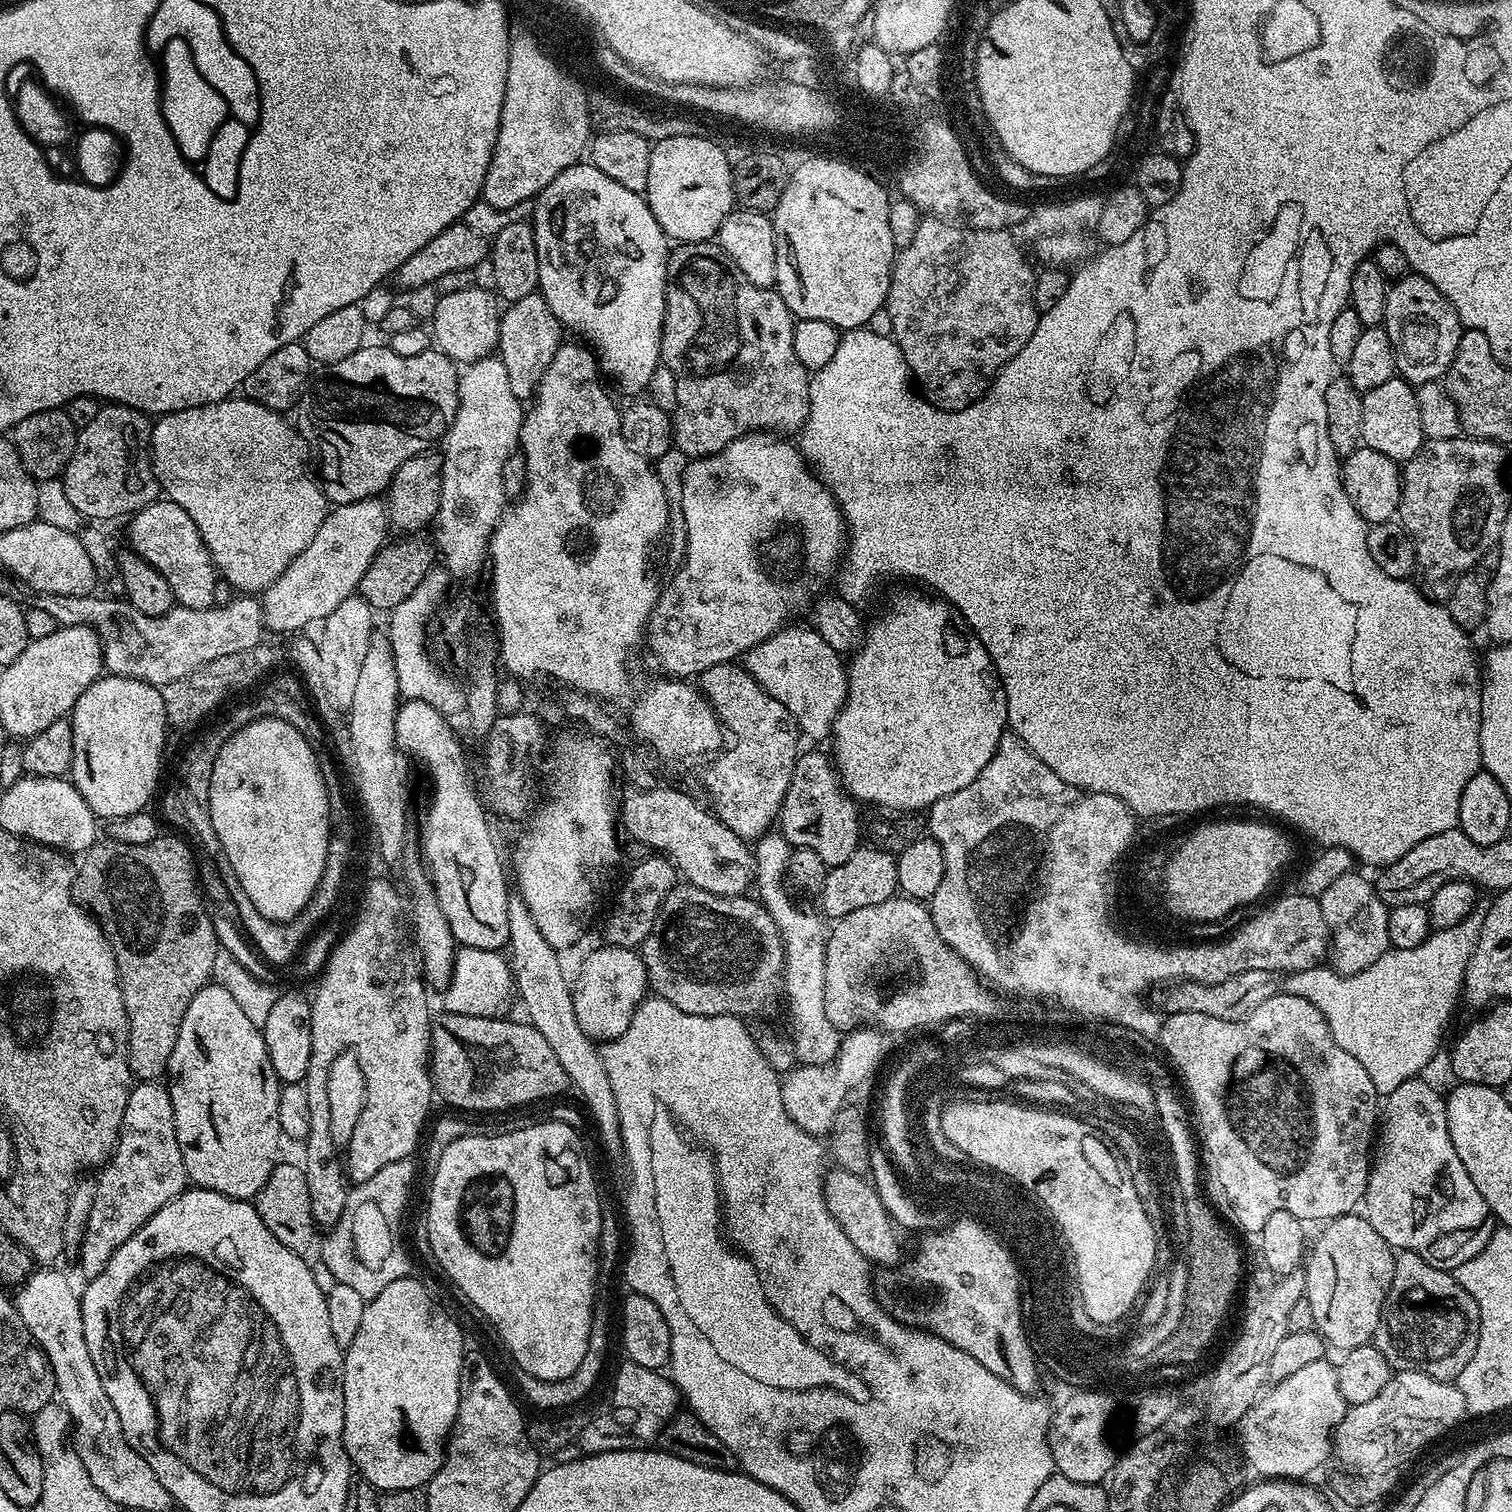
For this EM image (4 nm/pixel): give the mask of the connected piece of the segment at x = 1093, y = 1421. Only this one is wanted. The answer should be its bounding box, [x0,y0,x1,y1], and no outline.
[1046,1391,1118,1485]

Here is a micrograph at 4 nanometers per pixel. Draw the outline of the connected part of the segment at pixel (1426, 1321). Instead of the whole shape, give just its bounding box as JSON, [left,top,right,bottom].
[1374,1252,1478,1377]

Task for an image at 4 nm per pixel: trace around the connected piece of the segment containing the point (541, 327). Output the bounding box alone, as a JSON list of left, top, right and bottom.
[498,291,562,402]

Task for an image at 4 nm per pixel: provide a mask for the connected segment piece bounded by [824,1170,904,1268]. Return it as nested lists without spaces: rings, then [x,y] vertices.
[[[829,1171],[824,1177],[824,1197],[829,1214],[842,1226],[846,1238],[854,1242],[854,1248],[863,1254],[865,1260],[873,1265],[880,1264],[876,1266],[882,1268],[897,1267],[903,1261],[902,1246],[896,1237],[897,1225],[873,1185],[864,1176]]]

